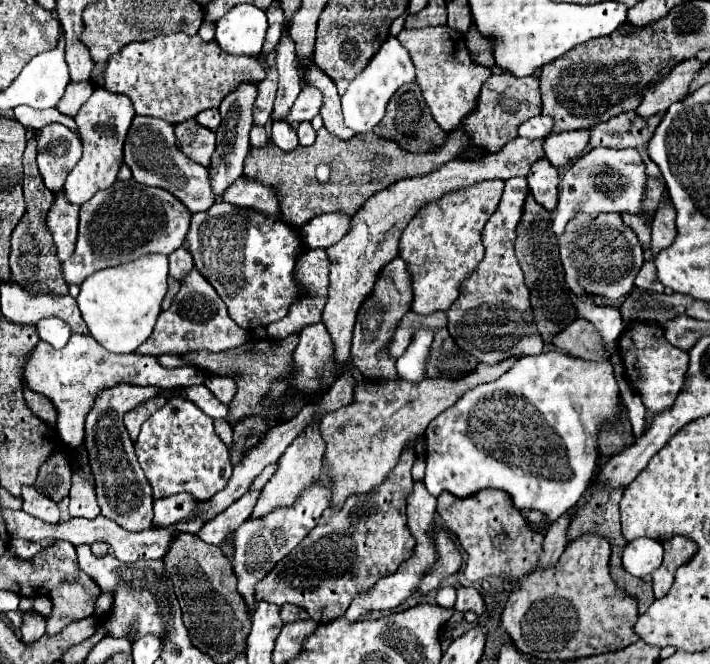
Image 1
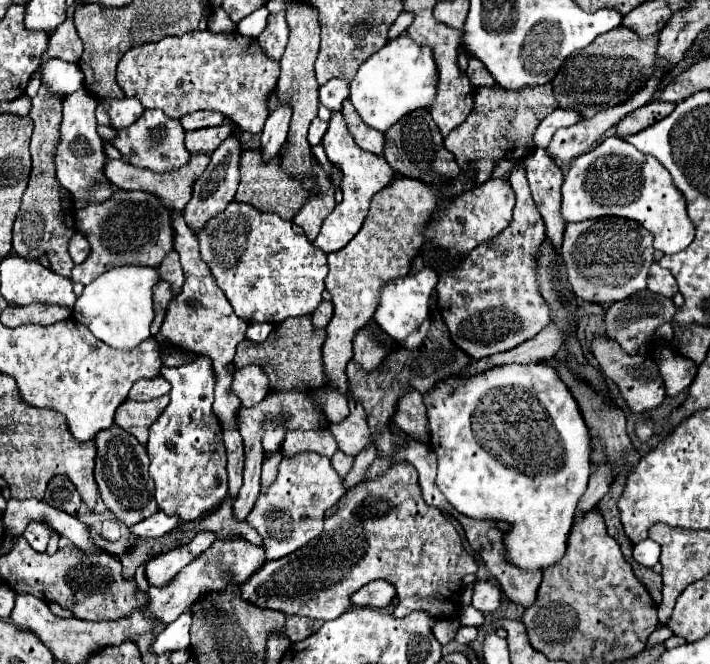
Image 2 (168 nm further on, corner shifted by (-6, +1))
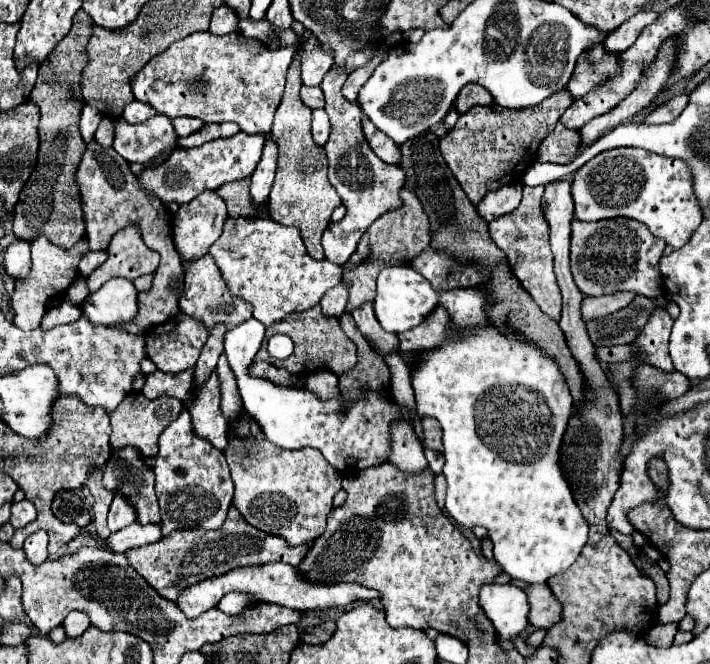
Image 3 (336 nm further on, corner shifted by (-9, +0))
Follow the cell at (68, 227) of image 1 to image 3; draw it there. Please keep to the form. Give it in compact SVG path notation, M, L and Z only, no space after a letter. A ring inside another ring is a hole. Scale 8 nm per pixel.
M102 250L102 252L88 252L82 260L80 260L80 274L86 278L86 276L90 276L90 272L94 270L94 268L98 268L98 266L102 266L106 262L106 252Z

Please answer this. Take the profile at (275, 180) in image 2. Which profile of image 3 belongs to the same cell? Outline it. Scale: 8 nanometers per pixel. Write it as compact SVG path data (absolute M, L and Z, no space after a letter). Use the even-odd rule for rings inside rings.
M244 178L244 180L230 182L230 184L222 184L222 188L218 188L218 196L222 196L222 200L226 202L230 218L250 218L250 216L254 216L256 208L250 202L248 184L250 184L250 178Z

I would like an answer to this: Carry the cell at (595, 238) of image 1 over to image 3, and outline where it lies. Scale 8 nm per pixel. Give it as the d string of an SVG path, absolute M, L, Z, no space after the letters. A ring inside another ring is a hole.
M610 218L600 222L572 220L570 264L576 286L584 296L604 296L618 290L630 290L648 298L662 294L662 274L658 262L666 242L652 236L650 230L632 218Z

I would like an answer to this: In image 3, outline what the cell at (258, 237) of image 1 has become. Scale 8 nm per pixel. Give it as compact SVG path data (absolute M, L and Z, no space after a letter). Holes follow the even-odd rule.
M228 218L224 222L224 232L216 240L214 248L210 248L210 256L220 266L222 278L226 280L230 292L244 298L254 306L254 318L260 320L264 326L272 326L274 322L282 320L286 314L304 312L320 302L326 290L334 288L342 280L342 268L328 262L328 260L314 260L308 256L306 246L302 242L300 230L292 226L282 226L270 218Z

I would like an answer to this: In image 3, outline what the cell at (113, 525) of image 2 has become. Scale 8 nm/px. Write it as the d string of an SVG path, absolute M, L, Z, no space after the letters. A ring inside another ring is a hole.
M118 492L112 500L112 506L110 506L110 514L108 514L108 528L110 532L118 532L122 530L124 526L136 522L136 512L134 512L134 506Z

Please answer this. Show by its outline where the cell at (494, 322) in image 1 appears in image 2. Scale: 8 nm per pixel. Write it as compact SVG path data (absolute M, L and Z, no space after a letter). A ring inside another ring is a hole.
M525 169L511 171L511 187L517 197L513 219L497 237L471 251L451 275L441 275L437 283L439 311L457 347L473 359L483 359L509 351L535 337L549 325L549 307L535 281L535 255L545 237L545 223L535 207L525 179Z

